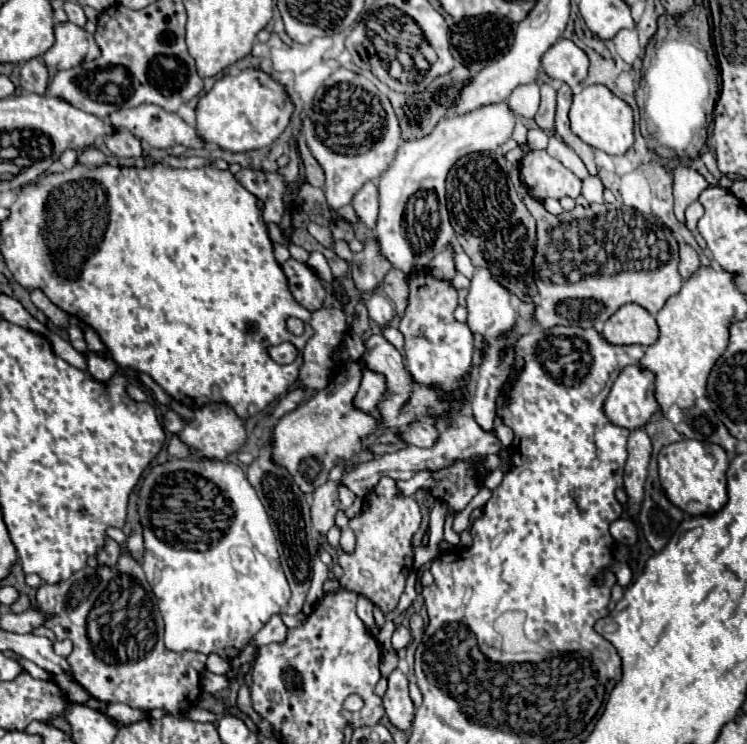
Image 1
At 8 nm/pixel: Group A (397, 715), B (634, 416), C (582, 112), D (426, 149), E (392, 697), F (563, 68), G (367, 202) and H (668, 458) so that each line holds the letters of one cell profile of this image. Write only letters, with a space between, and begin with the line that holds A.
A E
B
C
D
F
G
H

